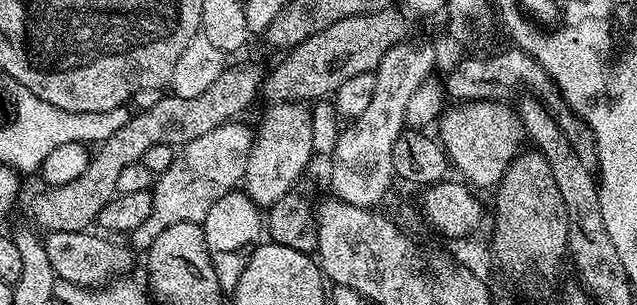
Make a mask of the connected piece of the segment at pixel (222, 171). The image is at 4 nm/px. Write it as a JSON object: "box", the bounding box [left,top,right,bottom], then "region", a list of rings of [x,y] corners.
{"box":[130,121,254,253],"region":[[[229,121],[223,123],[218,129],[210,129],[210,133],[202,133],[202,137],[194,137],[194,141],[183,144],[176,151],[174,161],[170,165],[170,169],[166,169],[155,180],[154,186],[151,188],[153,208],[150,209],[150,215],[142,225],[130,232],[130,247],[133,252],[144,253],[151,247],[160,234],[166,233],[166,229],[170,229],[170,225],[178,225],[179,223],[199,223],[201,224],[209,212],[210,207],[223,195],[227,195],[233,189],[239,188],[244,182],[244,174],[246,173],[246,161],[248,154],[254,142],[254,131],[250,126],[240,123],[244,121]]]}

